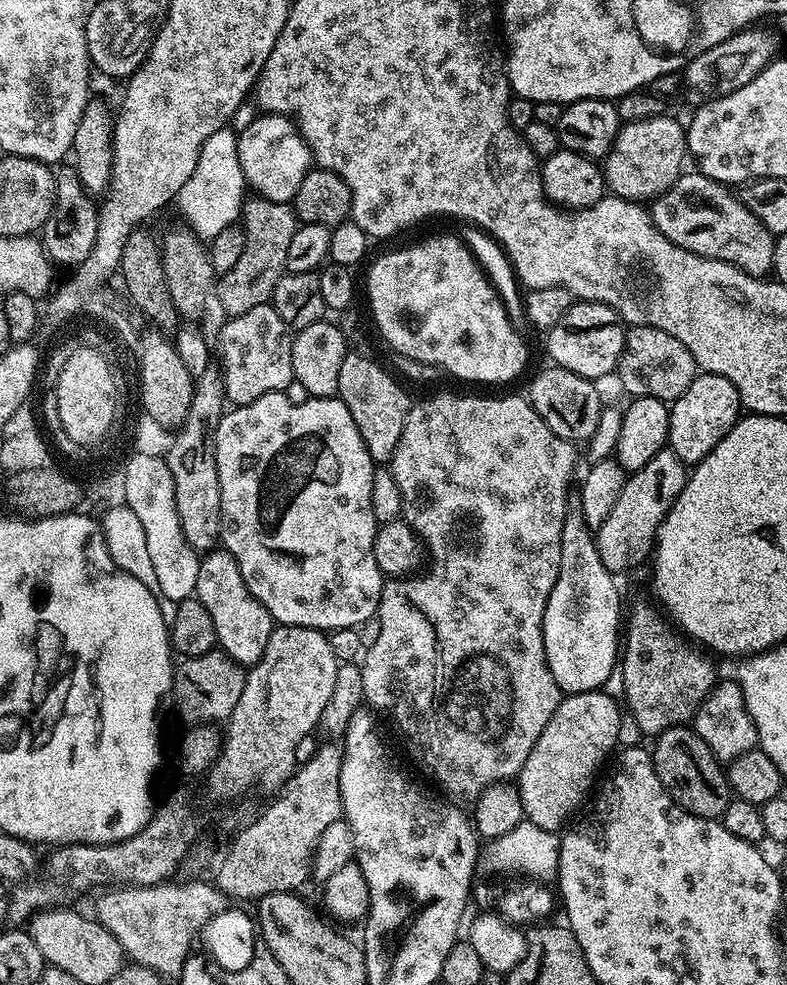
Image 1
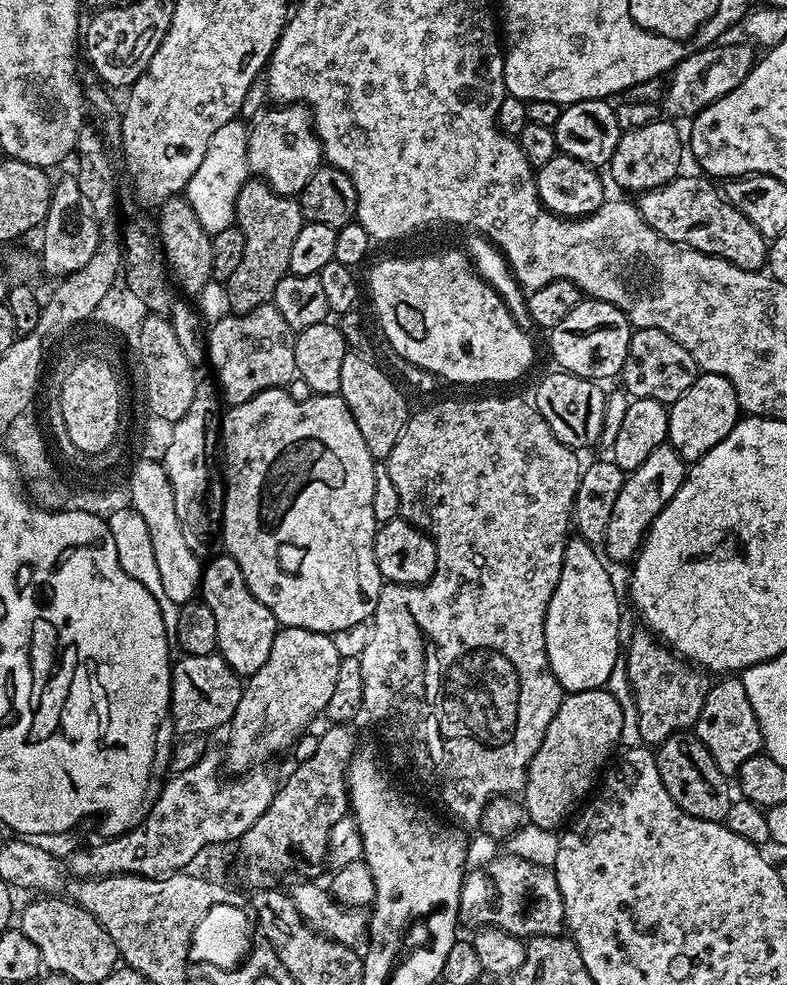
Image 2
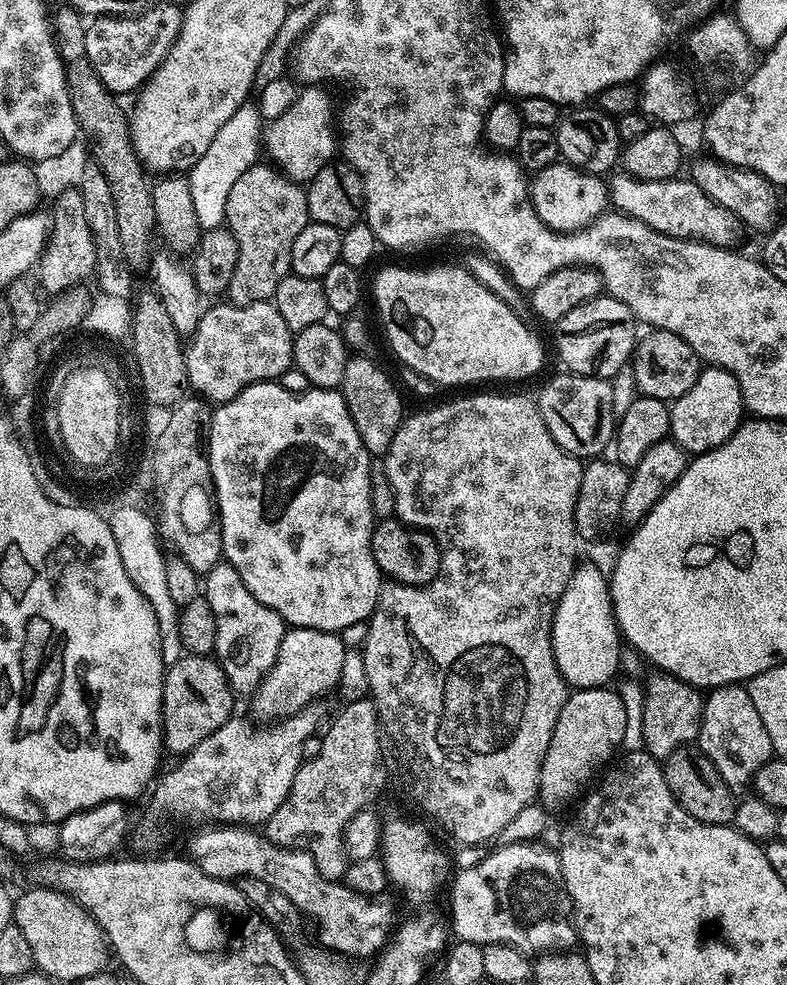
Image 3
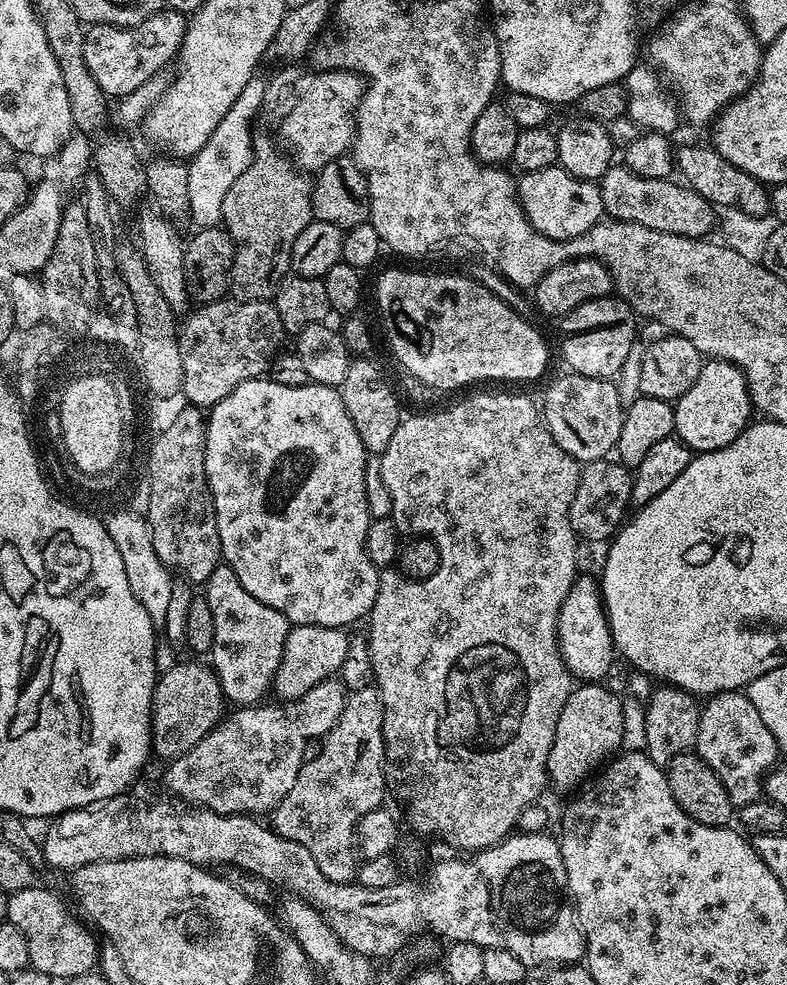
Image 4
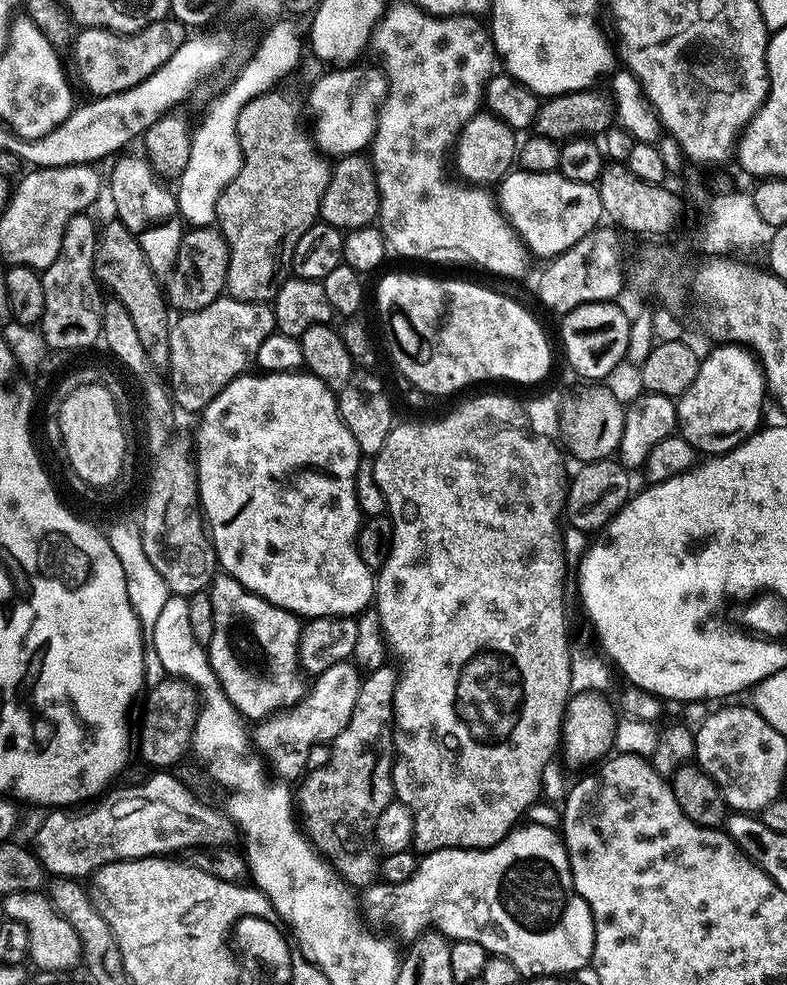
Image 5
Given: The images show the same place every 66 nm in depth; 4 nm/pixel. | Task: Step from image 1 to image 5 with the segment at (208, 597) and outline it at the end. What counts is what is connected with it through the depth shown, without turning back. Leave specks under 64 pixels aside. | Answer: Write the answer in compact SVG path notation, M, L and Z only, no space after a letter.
M232 576L212 577L214 638L207 644L208 661L230 702L241 716L259 722L281 710L296 707L306 684L300 681L301 617L247 592Z

